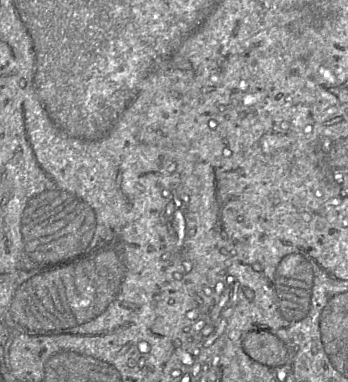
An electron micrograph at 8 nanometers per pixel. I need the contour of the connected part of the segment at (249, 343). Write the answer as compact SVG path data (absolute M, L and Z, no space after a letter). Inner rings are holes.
M265 330L247 332L243 336L242 347L250 358L266 366L283 364L288 357L284 343Z

